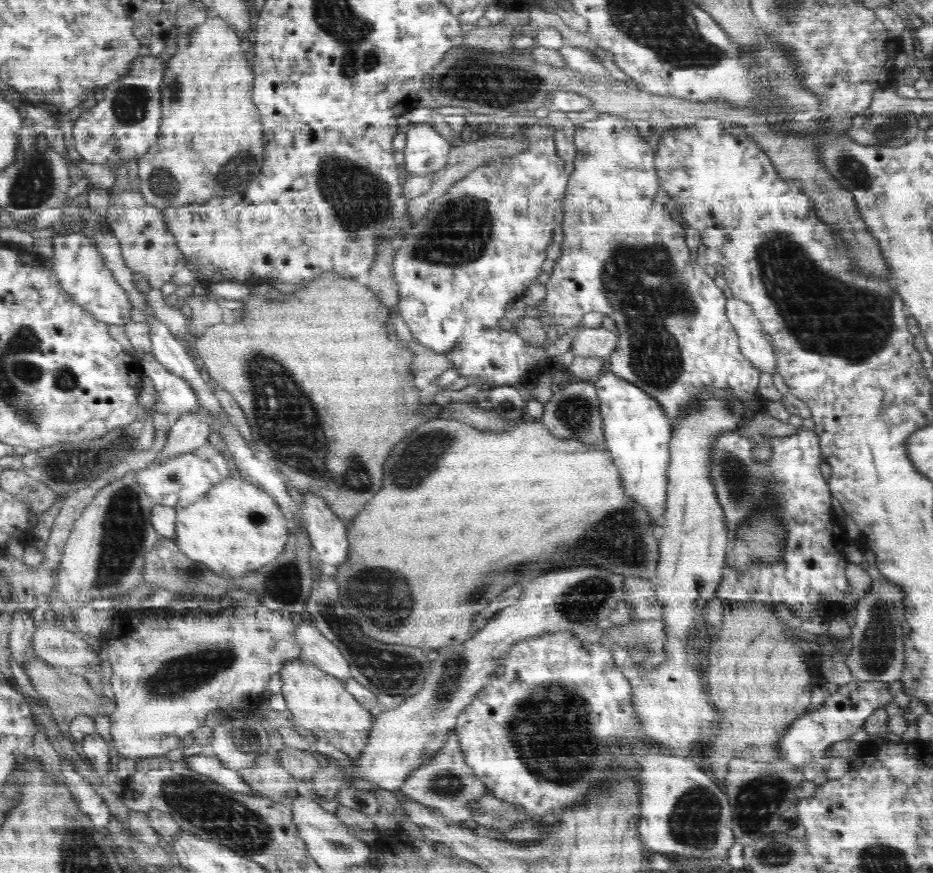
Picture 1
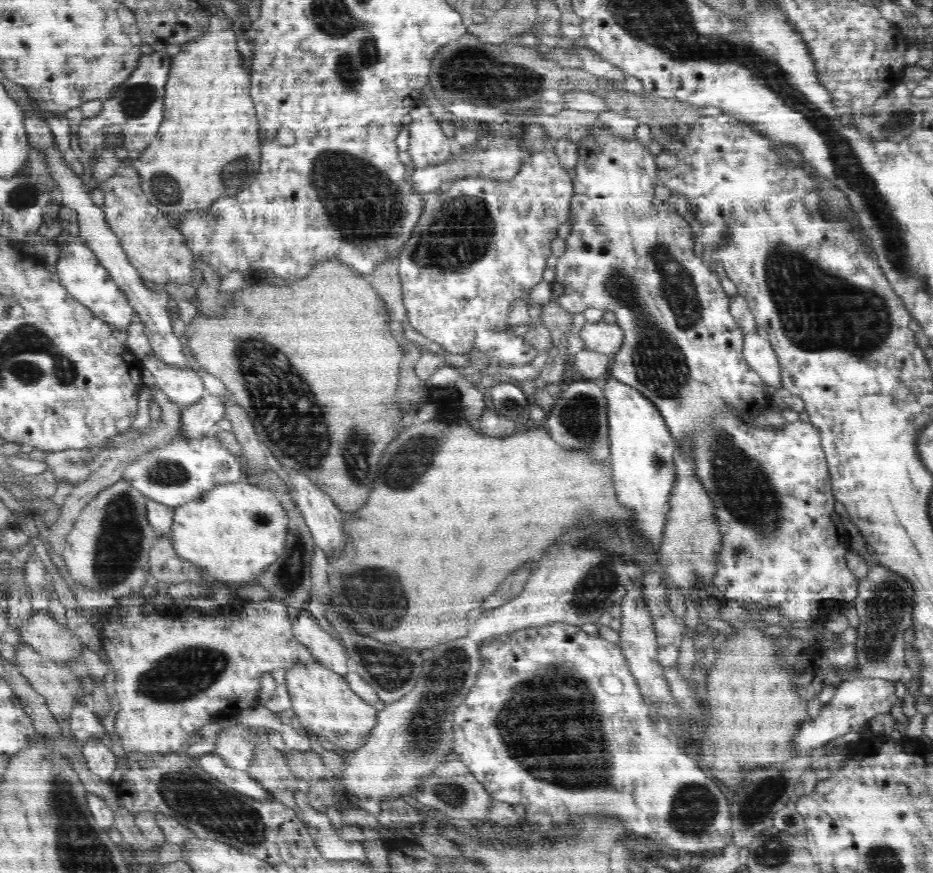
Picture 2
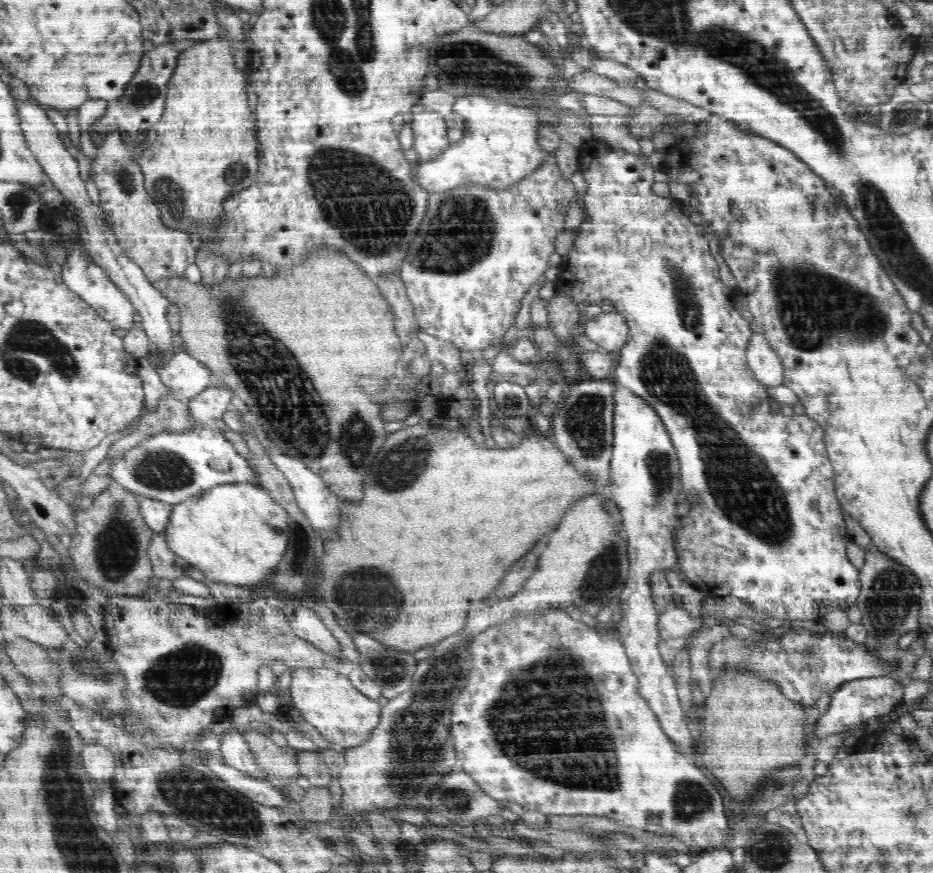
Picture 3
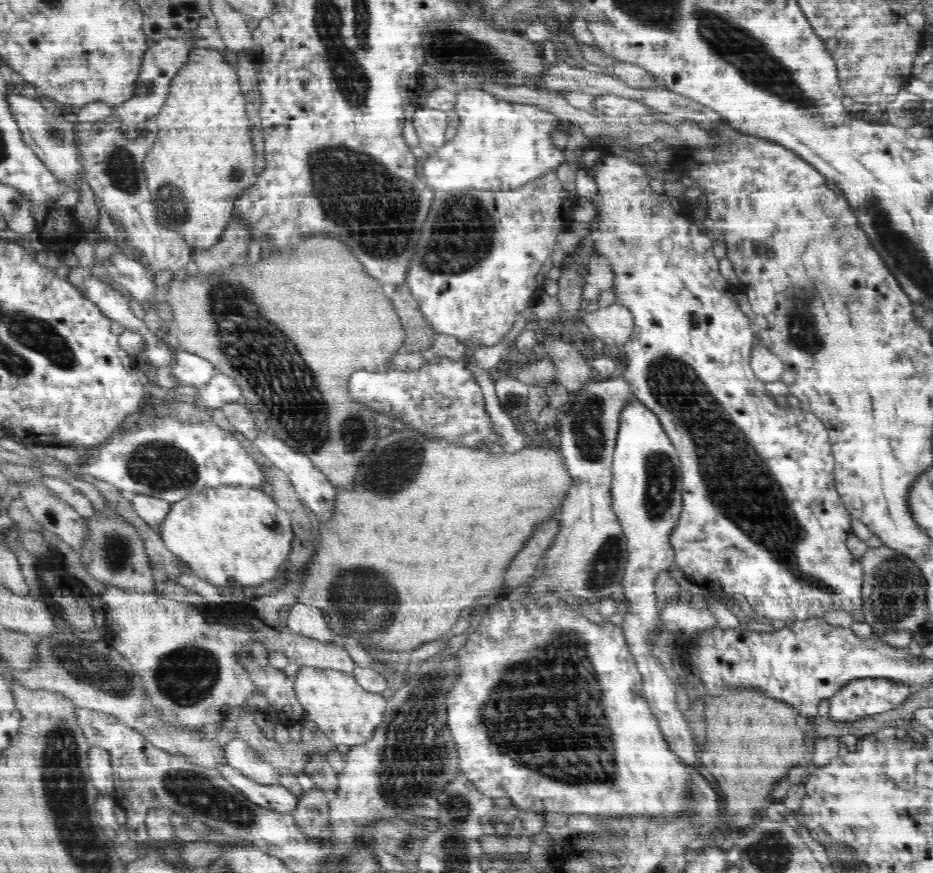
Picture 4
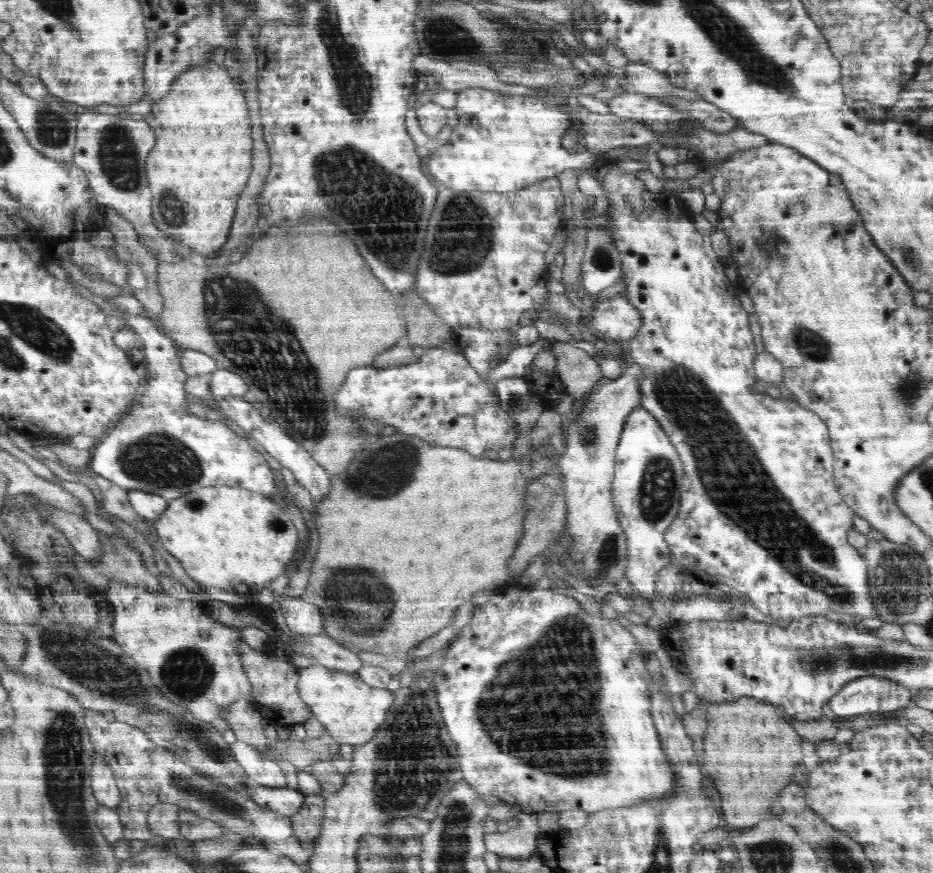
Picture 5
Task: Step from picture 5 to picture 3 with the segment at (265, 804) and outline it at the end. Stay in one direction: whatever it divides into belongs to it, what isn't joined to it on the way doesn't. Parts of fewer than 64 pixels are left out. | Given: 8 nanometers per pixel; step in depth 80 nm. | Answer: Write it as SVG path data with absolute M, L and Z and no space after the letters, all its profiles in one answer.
M209 754L206 766L211 768L211 771L221 778L228 786L240 790L242 794L252 798L254 802L266 804L266 806L286 806L289 802L282 794L283 792L270 786L270 782L266 780L258 780L248 776L248 773L238 772L232 766L224 763L218 754Z

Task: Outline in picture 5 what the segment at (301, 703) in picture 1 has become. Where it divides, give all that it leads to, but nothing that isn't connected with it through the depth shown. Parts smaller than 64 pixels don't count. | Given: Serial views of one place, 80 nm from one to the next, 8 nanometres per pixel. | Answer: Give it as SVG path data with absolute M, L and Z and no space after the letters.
M310 665L300 669L298 692L300 699L307 705L312 711L312 715L325 728L325 732L340 744L351 744L352 747L363 745L368 740L374 738L374 732L378 730L378 726L384 722L386 718L386 712L390 710L392 706L392 692L388 690L382 690L382 688L370 688L370 686L364 686L364 682L359 679L359 676L354 673L346 673L341 670L332 670L322 665Z

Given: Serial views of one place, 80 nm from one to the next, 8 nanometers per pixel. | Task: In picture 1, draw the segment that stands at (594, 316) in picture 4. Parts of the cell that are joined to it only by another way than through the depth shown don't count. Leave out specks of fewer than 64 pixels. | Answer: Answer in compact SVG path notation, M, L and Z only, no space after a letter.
M580 326L572 339L572 352L575 356L604 358L616 350L617 335L604 327L587 328Z

